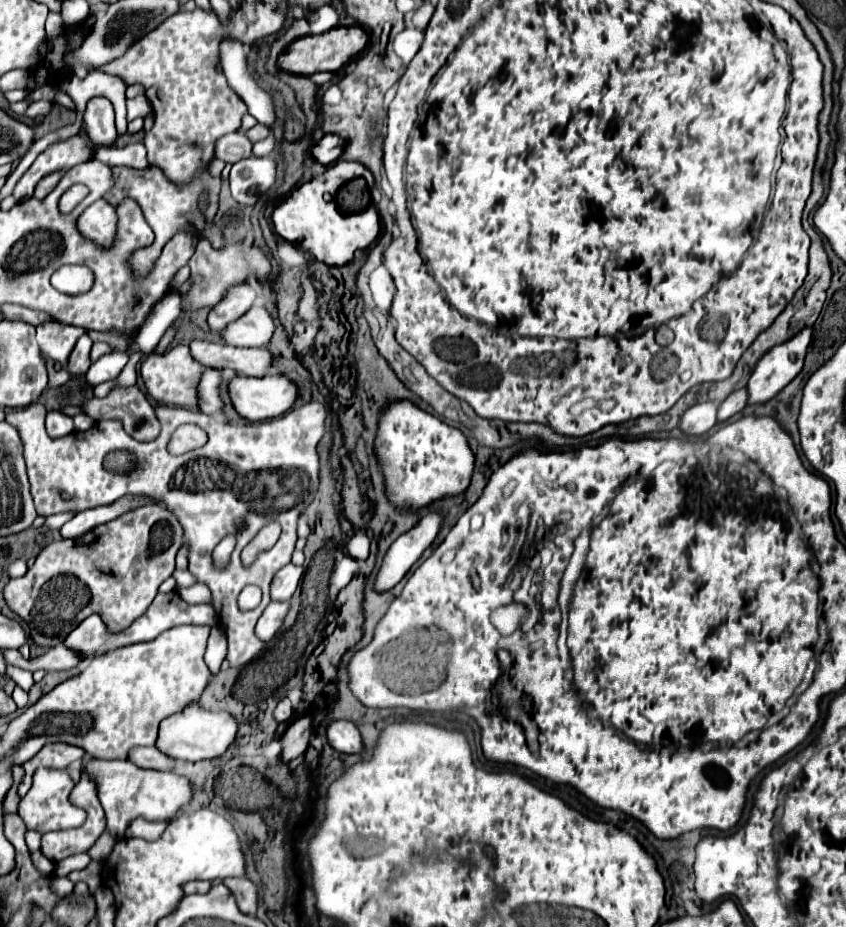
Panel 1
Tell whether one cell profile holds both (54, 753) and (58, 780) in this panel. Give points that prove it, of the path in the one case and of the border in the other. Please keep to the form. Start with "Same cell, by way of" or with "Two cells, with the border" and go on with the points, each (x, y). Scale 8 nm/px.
Two cells, with the border (21, 797), (24, 797), (24, 795), (30, 790), (30, 787), (32, 787), (33, 776), (37, 773), (37, 770), (39, 768), (66, 770)

